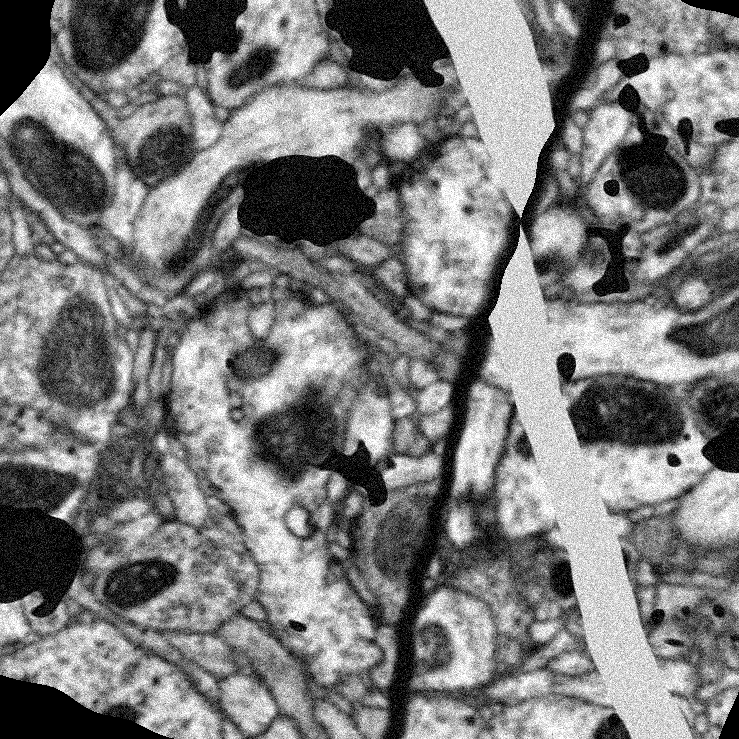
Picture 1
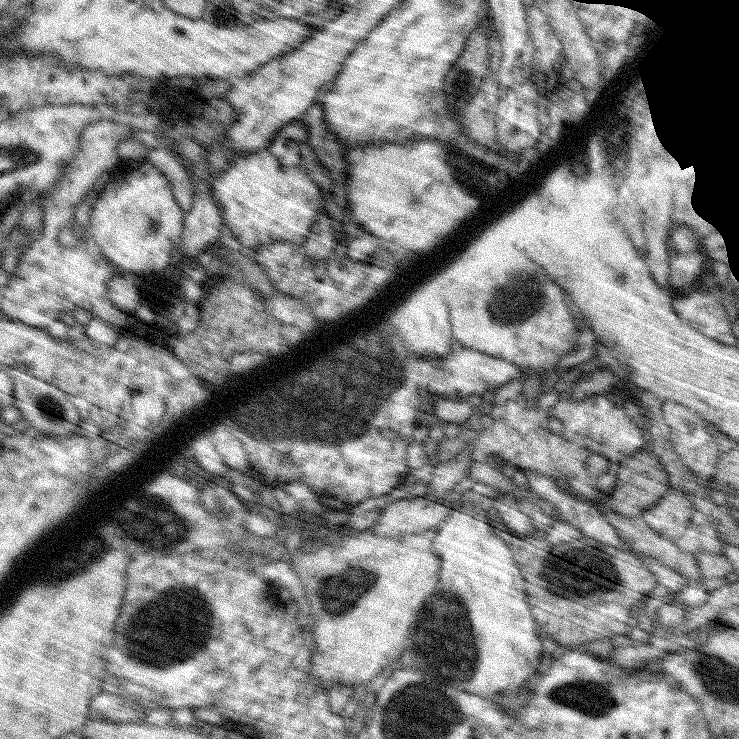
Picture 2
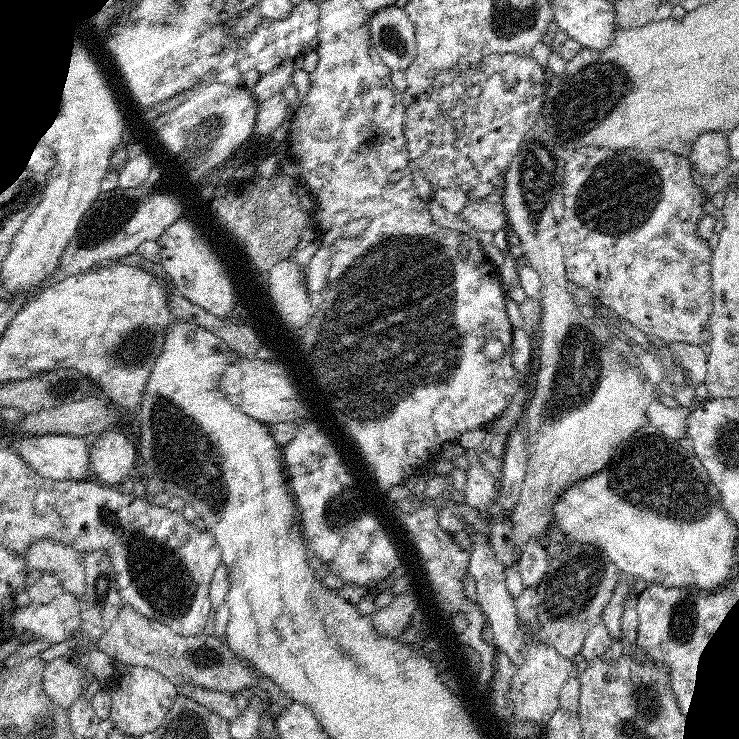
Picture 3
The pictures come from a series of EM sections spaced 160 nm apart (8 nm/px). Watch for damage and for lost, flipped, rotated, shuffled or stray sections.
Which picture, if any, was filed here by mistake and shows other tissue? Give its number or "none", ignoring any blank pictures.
none

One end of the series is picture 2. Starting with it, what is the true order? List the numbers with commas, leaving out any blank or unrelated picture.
2, 3, 1

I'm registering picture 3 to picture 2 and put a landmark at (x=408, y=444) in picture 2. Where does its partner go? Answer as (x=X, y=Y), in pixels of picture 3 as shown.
(x=454, y=420)

